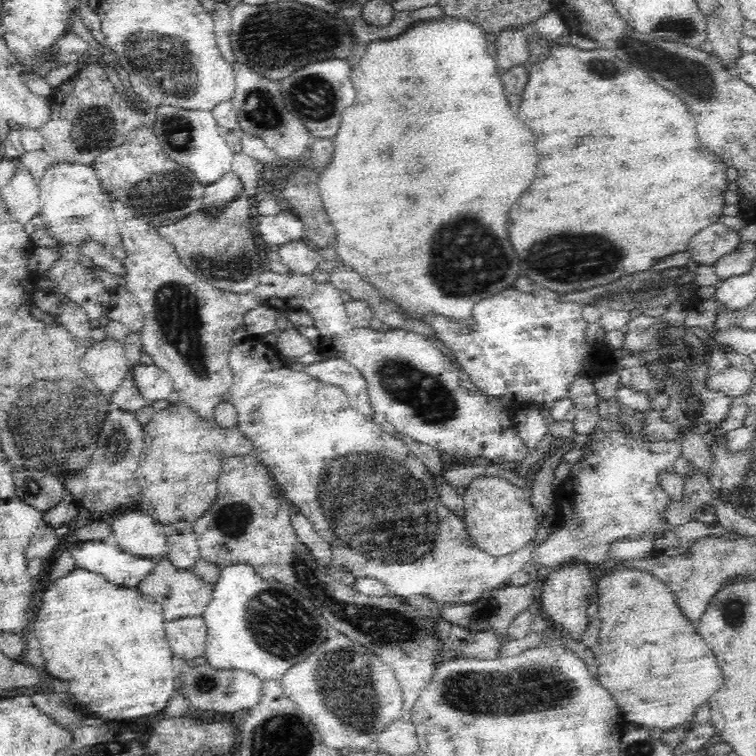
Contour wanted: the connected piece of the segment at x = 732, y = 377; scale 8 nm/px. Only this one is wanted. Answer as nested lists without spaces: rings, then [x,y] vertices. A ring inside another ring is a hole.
[[[728,365],[720,372],[710,372],[708,384],[724,391],[728,396],[740,398],[740,396],[747,396],[750,392],[752,378],[753,374],[750,370]]]

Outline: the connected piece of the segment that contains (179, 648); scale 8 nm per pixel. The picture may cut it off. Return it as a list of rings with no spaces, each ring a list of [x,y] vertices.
[[[201,616],[165,621],[165,633],[173,656],[192,662],[205,655],[207,626]]]

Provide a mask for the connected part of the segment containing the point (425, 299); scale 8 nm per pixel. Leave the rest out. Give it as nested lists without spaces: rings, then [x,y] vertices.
[[[448,16],[444,20],[418,22],[408,32],[392,40],[370,42],[366,54],[358,60],[356,66],[352,66],[352,82],[358,92],[356,104],[344,110],[342,126],[334,136],[334,158],[328,168],[324,168],[319,182],[324,208],[336,230],[332,246],[320,250],[324,265],[340,266],[357,272],[373,288],[373,295],[380,300],[380,307],[383,303],[392,304],[398,312],[404,312],[404,316],[416,321],[426,321],[432,319],[432,316],[452,318],[456,325],[465,330],[476,330],[478,327],[474,318],[476,304],[504,290],[512,289],[520,276],[520,260],[516,258],[512,244],[508,242],[506,222],[510,206],[534,182],[538,164],[534,136],[528,126],[512,114],[512,108],[506,102],[504,86],[500,82],[501,71],[496,65],[496,59],[487,52],[488,42],[484,34],[480,27]]]

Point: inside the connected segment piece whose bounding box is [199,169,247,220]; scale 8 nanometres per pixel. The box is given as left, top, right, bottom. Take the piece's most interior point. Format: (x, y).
(217, 197)

